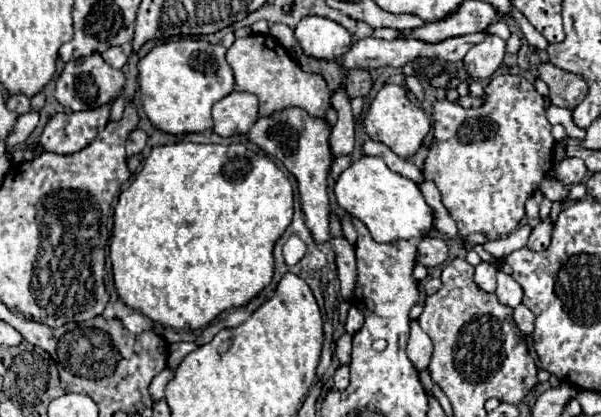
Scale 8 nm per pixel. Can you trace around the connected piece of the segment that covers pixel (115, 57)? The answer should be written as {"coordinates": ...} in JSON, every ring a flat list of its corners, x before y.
{"coordinates":[[119,46,109,48,109,50,107,50,107,52,103,52,101,56,103,56,103,60,105,60,109,66,119,68,119,70,127,64,127,54,125,54,125,52,123,52,123,48,119,48]]}

